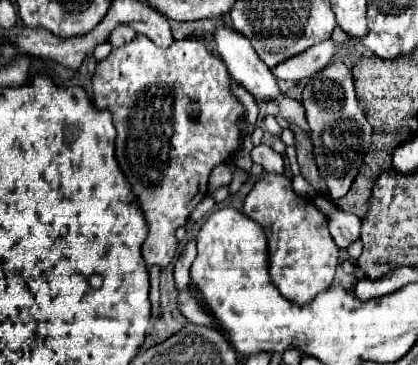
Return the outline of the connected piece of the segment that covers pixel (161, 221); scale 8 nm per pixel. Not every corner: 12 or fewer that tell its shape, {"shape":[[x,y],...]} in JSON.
{"shape":[[199,40],[97,64],[147,266],[239,148],[243,104]]}

